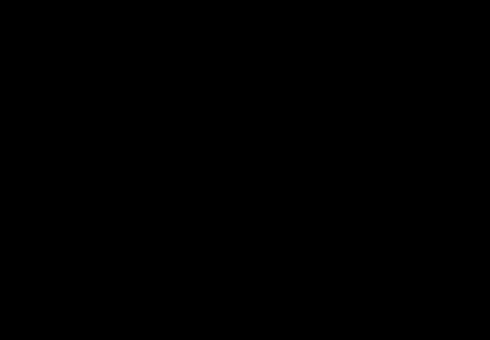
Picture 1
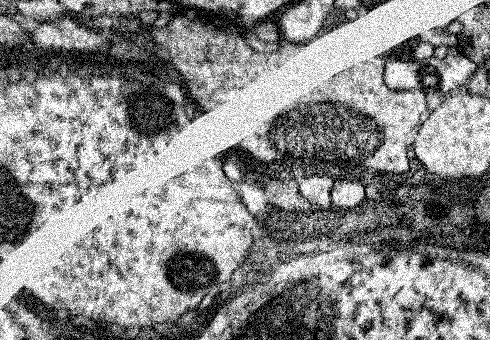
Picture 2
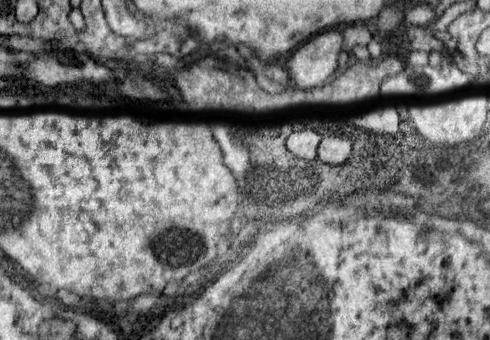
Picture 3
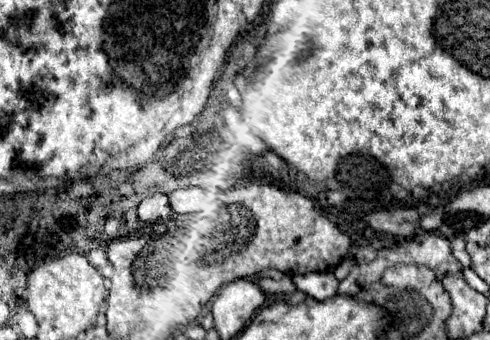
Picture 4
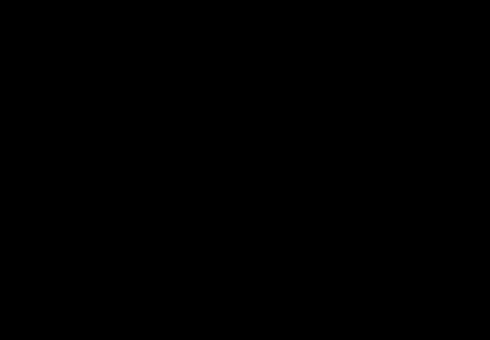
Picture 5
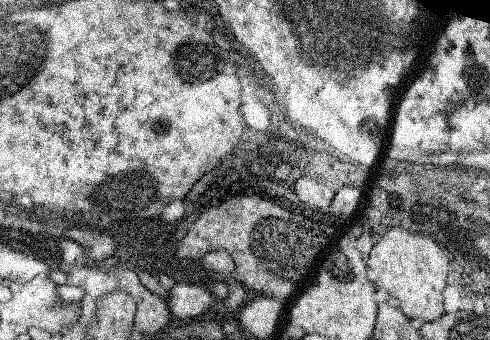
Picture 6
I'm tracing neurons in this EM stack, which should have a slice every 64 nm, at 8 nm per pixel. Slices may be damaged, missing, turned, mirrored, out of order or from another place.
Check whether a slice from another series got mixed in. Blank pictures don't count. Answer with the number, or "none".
none

